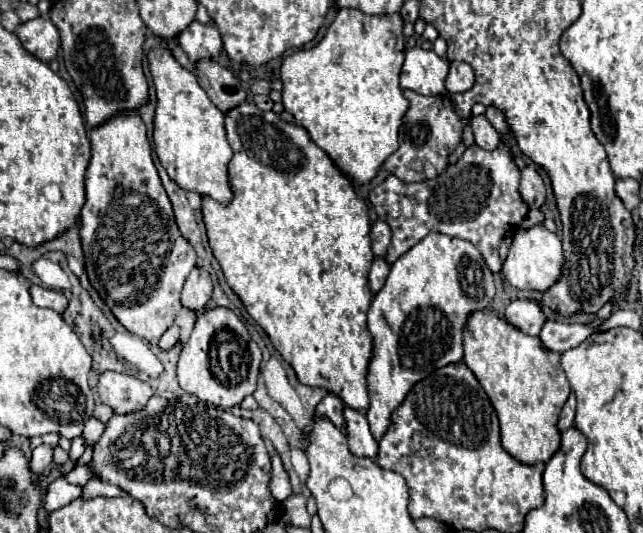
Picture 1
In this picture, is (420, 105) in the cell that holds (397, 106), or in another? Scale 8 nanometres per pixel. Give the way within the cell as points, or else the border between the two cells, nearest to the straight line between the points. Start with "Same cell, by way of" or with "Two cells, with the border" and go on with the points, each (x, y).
Two cells, with the border (383, 167), (385, 160), (399, 148), (399, 130), (403, 128), (404, 117), (410, 106), (407, 98), (403, 96), (402, 90)

